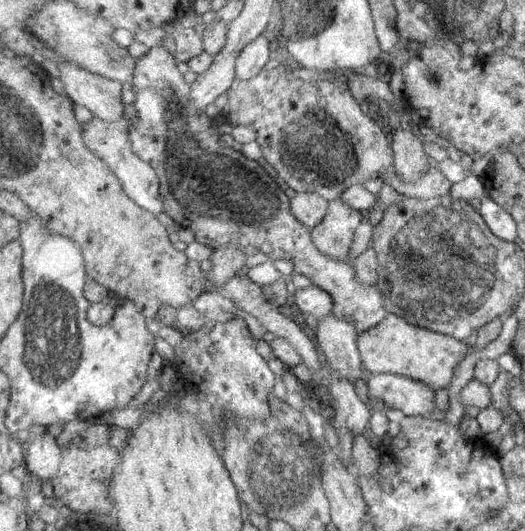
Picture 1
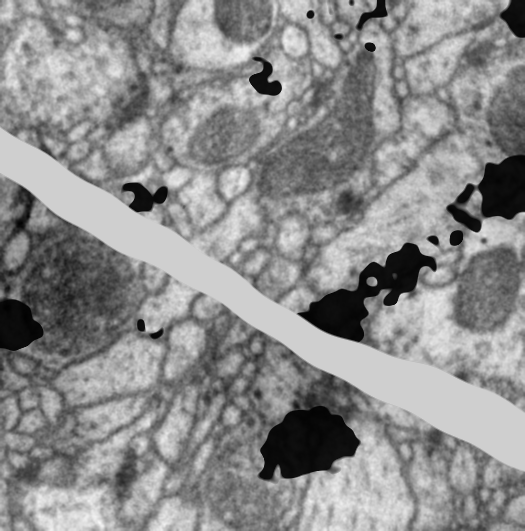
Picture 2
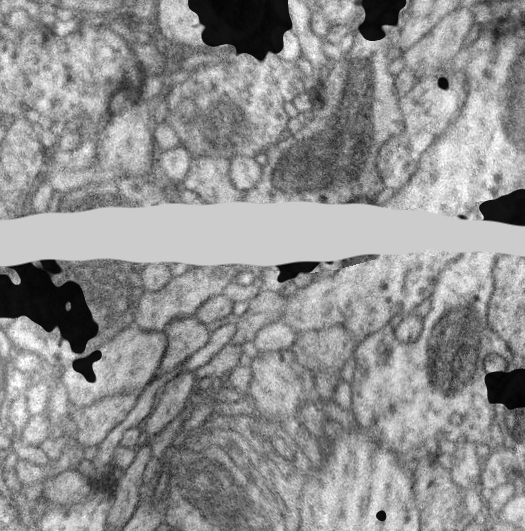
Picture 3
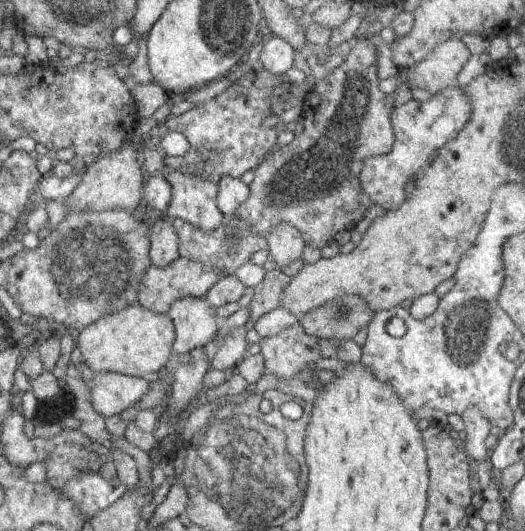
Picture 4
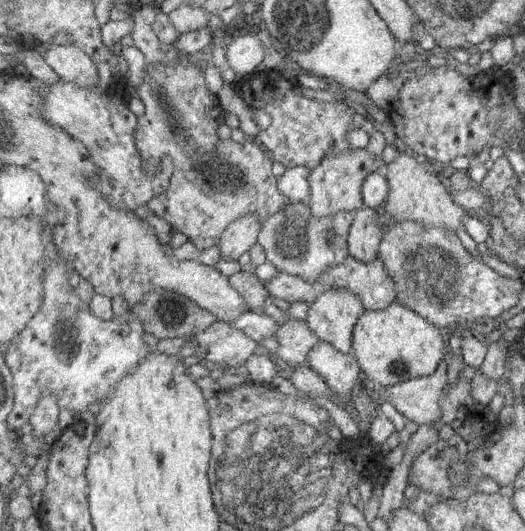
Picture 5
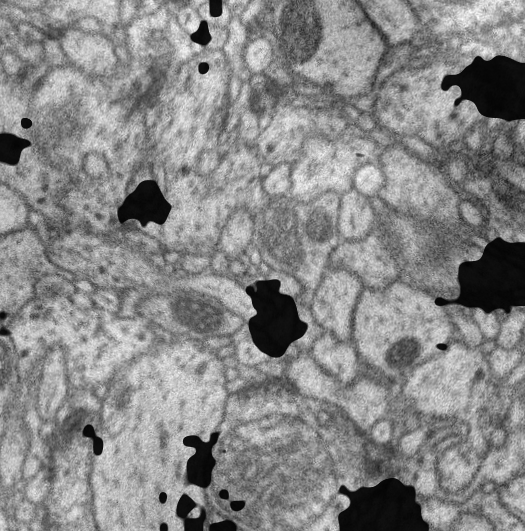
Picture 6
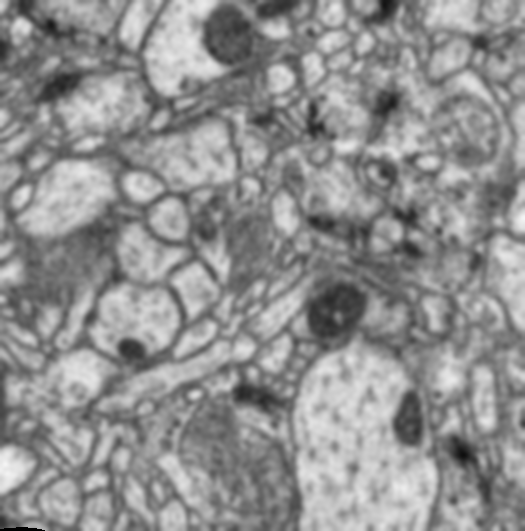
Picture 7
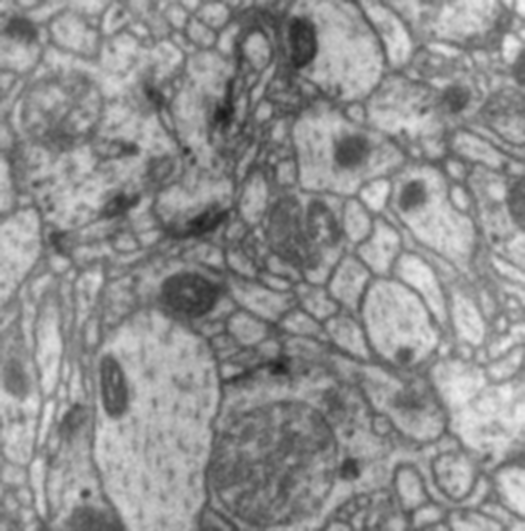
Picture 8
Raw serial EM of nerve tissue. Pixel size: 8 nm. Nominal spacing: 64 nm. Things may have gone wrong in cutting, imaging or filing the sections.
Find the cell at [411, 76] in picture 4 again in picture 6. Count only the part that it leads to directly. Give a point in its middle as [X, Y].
[92, 53]

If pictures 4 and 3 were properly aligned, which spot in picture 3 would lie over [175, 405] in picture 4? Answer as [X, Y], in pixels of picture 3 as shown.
[159, 413]

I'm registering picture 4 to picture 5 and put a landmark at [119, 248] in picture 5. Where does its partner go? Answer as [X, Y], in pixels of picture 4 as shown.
[410, 250]

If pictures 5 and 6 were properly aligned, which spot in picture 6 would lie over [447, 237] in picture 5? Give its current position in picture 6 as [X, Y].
[446, 223]

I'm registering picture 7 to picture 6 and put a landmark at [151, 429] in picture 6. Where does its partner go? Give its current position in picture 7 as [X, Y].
[368, 462]

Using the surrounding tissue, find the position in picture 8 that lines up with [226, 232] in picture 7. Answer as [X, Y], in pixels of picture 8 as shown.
[315, 244]

